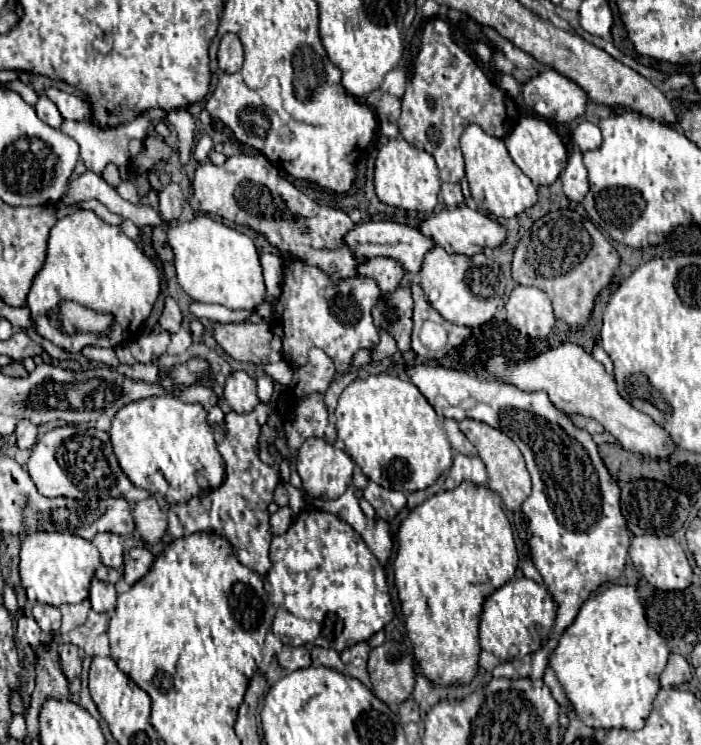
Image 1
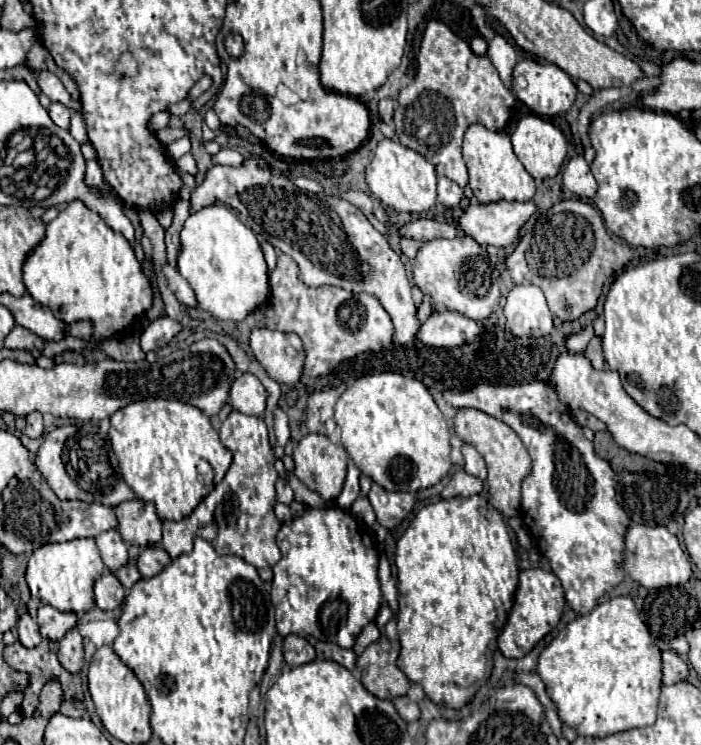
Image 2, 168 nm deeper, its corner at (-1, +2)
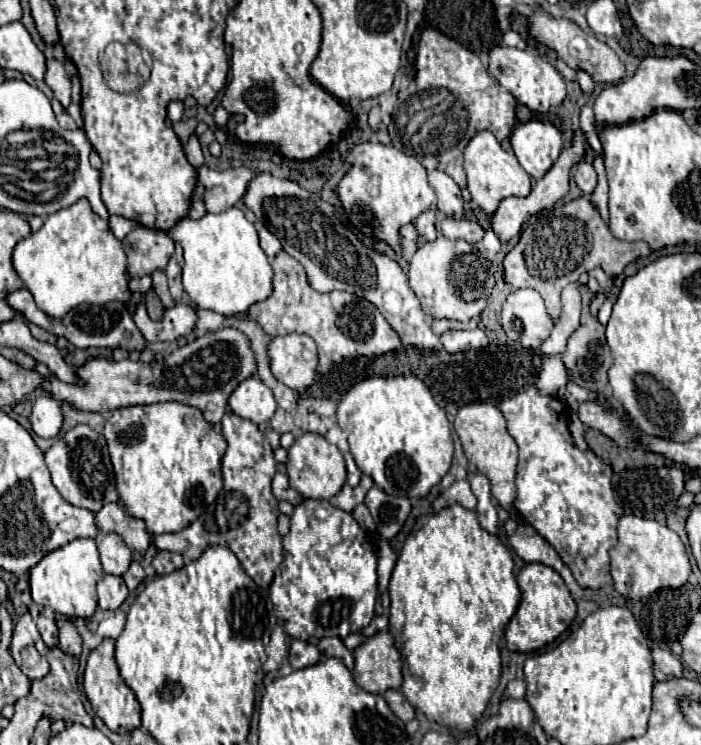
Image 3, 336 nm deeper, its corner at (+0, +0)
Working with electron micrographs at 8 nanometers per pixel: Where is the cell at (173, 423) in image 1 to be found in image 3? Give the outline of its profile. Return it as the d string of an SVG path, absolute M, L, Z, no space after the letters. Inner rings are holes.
M156 403L114 409L104 427L110 461L116 477L116 491L126 513L146 523L150 535L176 533L200 517L208 503L214 503L222 489L220 459L226 451L226 439L204 421L200 409L184 403Z

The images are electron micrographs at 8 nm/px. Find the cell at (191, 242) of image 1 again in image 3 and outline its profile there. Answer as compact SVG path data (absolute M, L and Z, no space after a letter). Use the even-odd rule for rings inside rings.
M230 207L218 215L206 213L202 219L190 219L184 217L174 229L168 231L168 235L178 241L184 249L184 271L182 281L188 297L200 307L200 309L212 309L226 317L248 311L254 303L264 301L272 291L272 267L258 243L258 231L254 223L250 223L244 213L238 207Z

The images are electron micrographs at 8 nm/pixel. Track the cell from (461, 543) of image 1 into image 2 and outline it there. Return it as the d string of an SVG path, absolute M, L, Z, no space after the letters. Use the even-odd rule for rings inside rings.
M473 495L467 503L459 497L429 503L417 511L405 535L397 541L395 565L399 579L397 631L401 639L401 671L423 687L433 703L463 707L475 691L489 679L493 651L507 611L513 603L519 567L517 549L503 523L501 513L483 495Z

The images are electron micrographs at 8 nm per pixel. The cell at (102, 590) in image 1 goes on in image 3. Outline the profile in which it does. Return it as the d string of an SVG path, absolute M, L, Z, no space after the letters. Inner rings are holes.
M104 575L98 581L98 605L102 609L118 609L126 597L128 597L128 587L124 585L122 577Z

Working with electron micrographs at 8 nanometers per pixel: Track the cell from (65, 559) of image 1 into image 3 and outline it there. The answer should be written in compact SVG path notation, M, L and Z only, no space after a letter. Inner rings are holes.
M74 539L72 543L48 553L36 567L29 571L29 585L32 599L42 607L52 609L64 617L90 619L96 611L96 583L104 575L98 559L94 539Z

